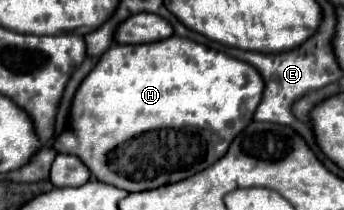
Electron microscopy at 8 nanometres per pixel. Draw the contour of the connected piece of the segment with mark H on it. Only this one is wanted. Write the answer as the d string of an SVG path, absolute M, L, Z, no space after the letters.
M172 35L172 37L168 37L164 41L156 41L152 45L118 45L118 43L114 43L112 49L108 49L108 53L104 53L104 57L100 57L100 61L96 63L92 73L88 73L84 77L84 81L80 83L80 87L72 99L72 107L70 107L70 129L64 131L62 135L58 135L54 147L58 153L68 153L68 155L80 157L80 161L84 161L84 165L90 169L90 173L98 181L116 185L118 189L124 189L124 191L156 189L156 187L170 185L170 183L182 181L186 177L192 177L194 173L200 173L200 171L208 169L212 163L216 163L228 151L232 139L252 121L252 113L256 111L256 105L260 103L262 91L264 91L264 81L262 81L260 73L256 69L252 69L252 65L238 61L234 57L228 57L226 53L214 51L192 39Z

